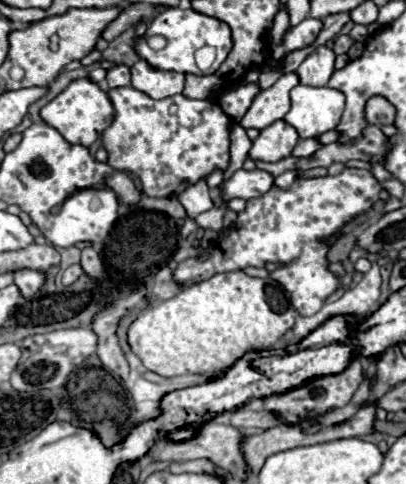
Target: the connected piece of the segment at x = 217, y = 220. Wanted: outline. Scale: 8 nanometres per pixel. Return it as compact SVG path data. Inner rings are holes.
M211 208L209 212L199 214L195 218L195 222L197 222L199 228L221 232L221 228L223 228L223 214L225 214L225 208Z

